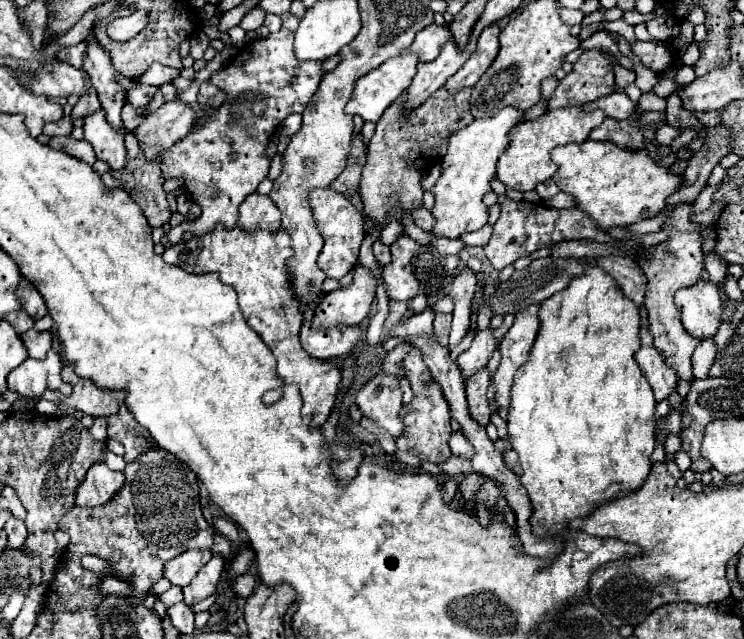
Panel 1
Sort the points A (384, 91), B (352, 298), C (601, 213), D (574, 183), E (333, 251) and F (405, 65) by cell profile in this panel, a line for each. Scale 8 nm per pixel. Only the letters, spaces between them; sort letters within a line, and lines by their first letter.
A F
B
C D
E

